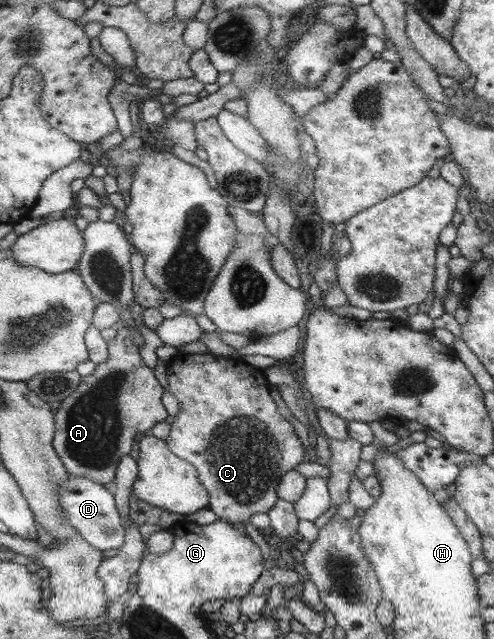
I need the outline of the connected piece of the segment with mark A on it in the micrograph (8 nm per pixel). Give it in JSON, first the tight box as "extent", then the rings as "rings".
{"extent":[54,324,168,484],"rings":[[[118,324],[116,336],[107,341],[107,345],[108,360],[97,364],[91,375],[83,376],[81,387],[77,392],[67,398],[60,408],[55,409],[57,438],[54,443],[72,476],[90,477],[99,483],[112,484],[120,459],[132,452],[132,446],[143,433],[166,420],[168,414],[160,402],[164,390],[154,378],[152,368],[148,368],[142,362],[140,347],[133,341],[129,330]]]}

